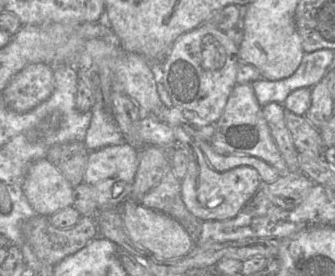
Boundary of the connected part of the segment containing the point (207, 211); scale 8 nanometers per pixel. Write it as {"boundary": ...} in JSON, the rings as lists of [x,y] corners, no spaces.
{"boundary":[[[177,143],[177,146],[178,146],[178,147],[181,147],[181,148],[184,148],[184,149],[187,151],[187,153],[188,153],[188,168],[187,168],[187,173],[186,173],[186,175],[181,179],[181,197],[182,197],[182,200],[183,200],[184,204],[185,204],[185,206],[187,207],[187,209],[188,209],[195,217],[197,217],[197,218],[198,218],[199,220],[201,220],[201,221],[221,221],[221,220],[226,220],[226,219],[229,219],[229,218],[232,218],[232,217],[236,216],[236,215],[241,211],[241,209],[252,199],[252,197],[256,194],[256,192],[263,186],[263,183],[262,183],[262,181],[261,181],[261,178],[260,178],[260,176],[259,176],[258,171],[257,171],[256,169],[252,168],[252,167],[249,167],[249,166],[238,166],[238,167],[236,167],[236,168],[233,168],[233,169],[230,169],[230,170],[227,170],[227,171],[224,171],[224,172],[218,172],[218,171],[214,170],[213,168],[211,168],[211,167],[209,166],[205,154],[202,152],[202,150],[200,149],[200,147],[199,147],[198,145],[197,145],[197,147],[194,148],[194,149],[193,149],[193,148],[190,148],[190,147],[183,147],[183,146],[181,146],[181,145],[178,144],[178,143]]]}

